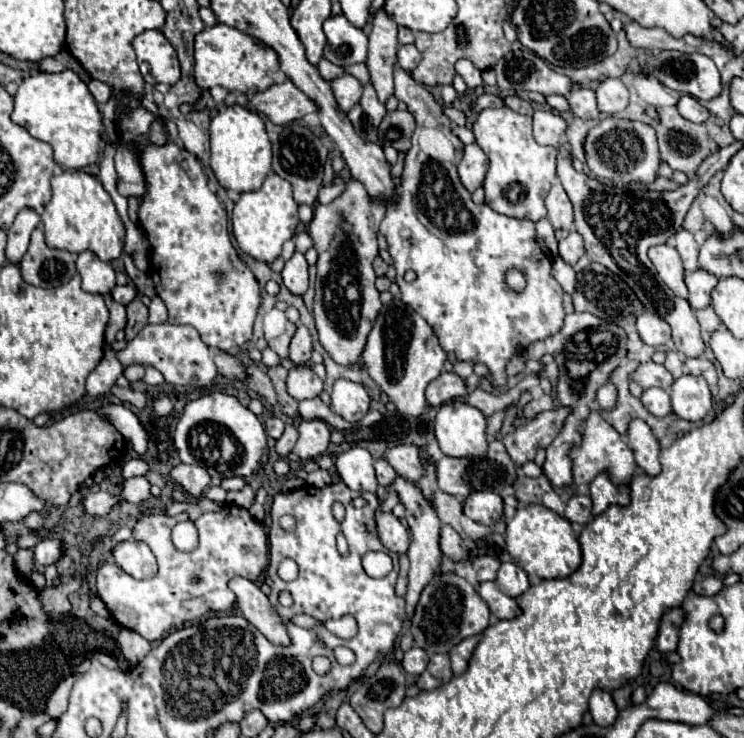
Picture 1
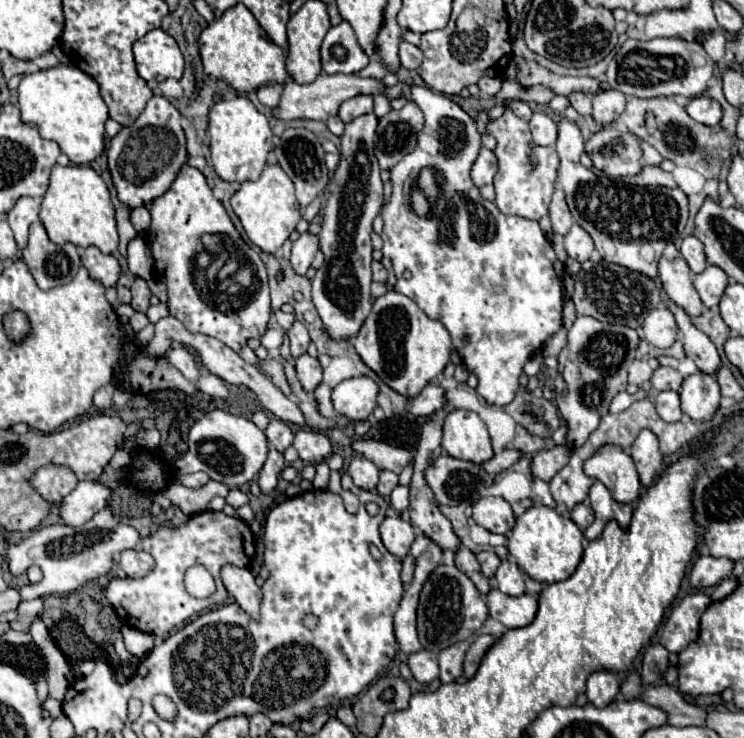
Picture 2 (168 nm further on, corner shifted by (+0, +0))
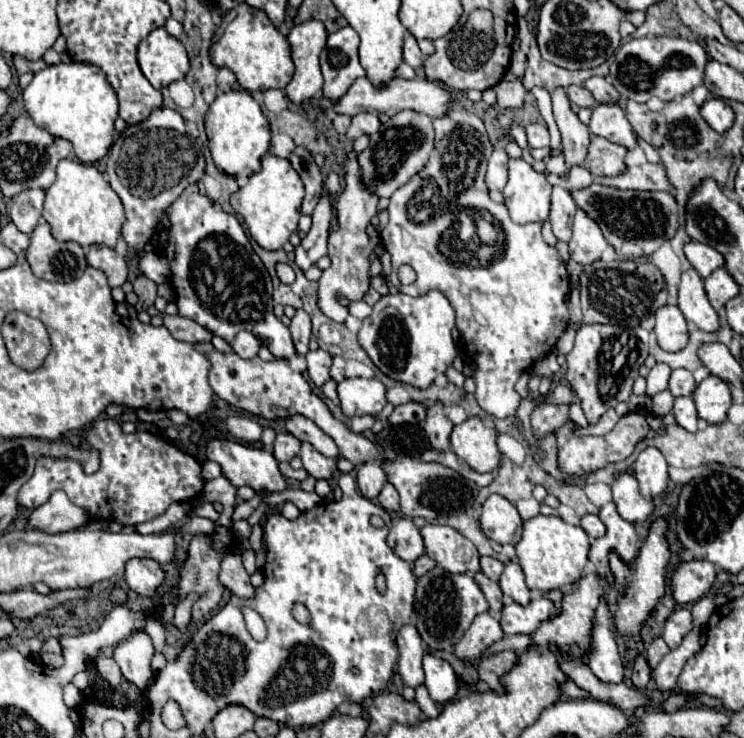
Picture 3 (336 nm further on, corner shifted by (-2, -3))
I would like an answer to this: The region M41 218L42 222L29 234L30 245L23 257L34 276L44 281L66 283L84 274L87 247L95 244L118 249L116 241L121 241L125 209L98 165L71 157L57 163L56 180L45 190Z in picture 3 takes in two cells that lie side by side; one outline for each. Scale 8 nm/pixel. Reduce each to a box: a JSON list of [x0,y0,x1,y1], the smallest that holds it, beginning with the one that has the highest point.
[[41,157,125,249],[23,221,87,283]]

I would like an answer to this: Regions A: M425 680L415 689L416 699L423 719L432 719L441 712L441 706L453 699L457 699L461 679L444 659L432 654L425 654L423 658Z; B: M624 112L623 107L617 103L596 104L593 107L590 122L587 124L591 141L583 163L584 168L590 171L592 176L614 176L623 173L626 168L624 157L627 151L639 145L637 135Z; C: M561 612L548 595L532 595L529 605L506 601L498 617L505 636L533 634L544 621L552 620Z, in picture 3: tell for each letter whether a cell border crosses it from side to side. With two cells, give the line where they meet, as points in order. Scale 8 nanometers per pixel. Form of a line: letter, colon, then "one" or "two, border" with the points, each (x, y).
A: two, border (423, 684), (429, 696), (440, 706)
B: two, border (591, 136), (596, 135), (607, 138), (628, 149)
C: one

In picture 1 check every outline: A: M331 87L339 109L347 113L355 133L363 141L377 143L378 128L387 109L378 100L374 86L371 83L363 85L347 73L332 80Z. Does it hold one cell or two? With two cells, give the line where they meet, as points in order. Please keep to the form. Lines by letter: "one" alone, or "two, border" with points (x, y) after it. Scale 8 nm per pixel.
A: two, border (363, 85), (360, 99), (348, 113)

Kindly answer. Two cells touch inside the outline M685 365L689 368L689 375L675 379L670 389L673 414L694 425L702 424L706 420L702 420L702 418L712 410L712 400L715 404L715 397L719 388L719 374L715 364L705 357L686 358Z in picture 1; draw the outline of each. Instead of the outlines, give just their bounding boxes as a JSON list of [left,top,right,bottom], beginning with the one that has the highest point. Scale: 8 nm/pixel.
[[685,357,719,397],[670,376,715,425]]

